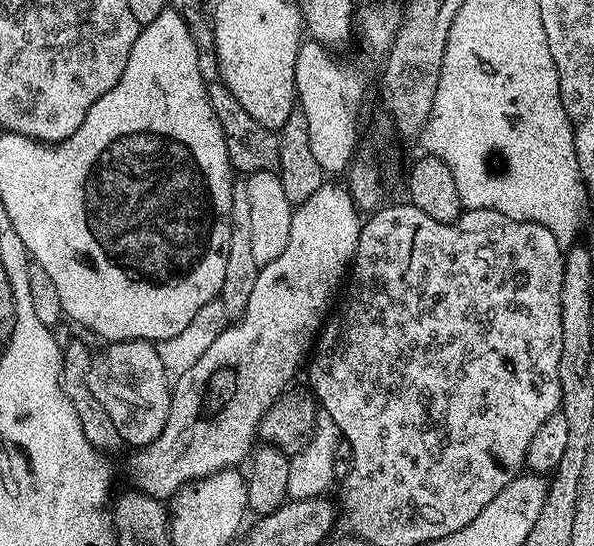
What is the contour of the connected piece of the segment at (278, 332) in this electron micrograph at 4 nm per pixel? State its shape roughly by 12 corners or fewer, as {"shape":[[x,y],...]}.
{"shape":[[325,184],[244,311],[180,378],[131,485],[171,500],[239,467],[356,254]]}

